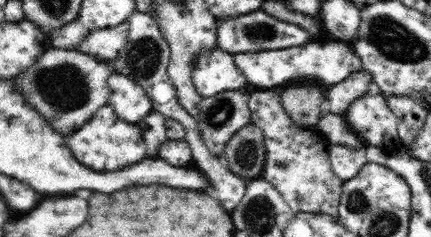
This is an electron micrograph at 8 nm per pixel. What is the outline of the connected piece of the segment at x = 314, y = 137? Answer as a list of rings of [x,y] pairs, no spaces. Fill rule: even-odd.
[[[257,88],[257,90],[248,94],[248,107],[250,107],[250,120],[252,124],[260,128],[265,137],[266,163],[262,178],[272,183],[272,186],[275,186],[276,190],[284,198],[284,201],[295,213],[329,214],[338,219],[338,208],[340,207],[340,198],[343,192],[342,184],[344,184],[344,181],[333,172],[326,140],[318,134],[315,128],[302,129],[294,125],[289,114],[282,106],[281,96],[274,91],[274,88]]]

